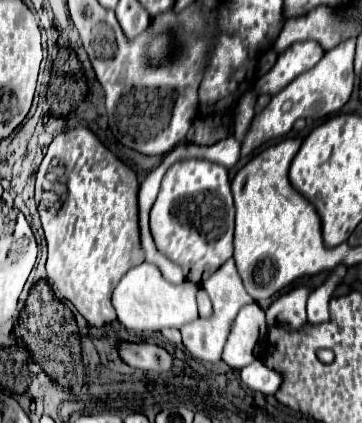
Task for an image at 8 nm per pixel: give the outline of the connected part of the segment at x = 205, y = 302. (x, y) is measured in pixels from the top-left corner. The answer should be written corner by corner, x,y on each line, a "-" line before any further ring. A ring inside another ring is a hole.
204,289
197,293
197,305
200,317
209,317
212,314
212,303

